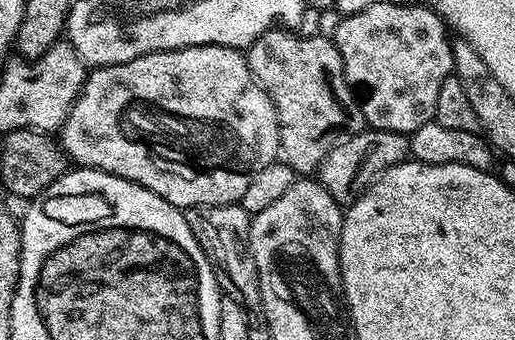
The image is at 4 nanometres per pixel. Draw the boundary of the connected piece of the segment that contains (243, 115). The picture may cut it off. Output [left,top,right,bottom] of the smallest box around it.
[57,43,279,209]

